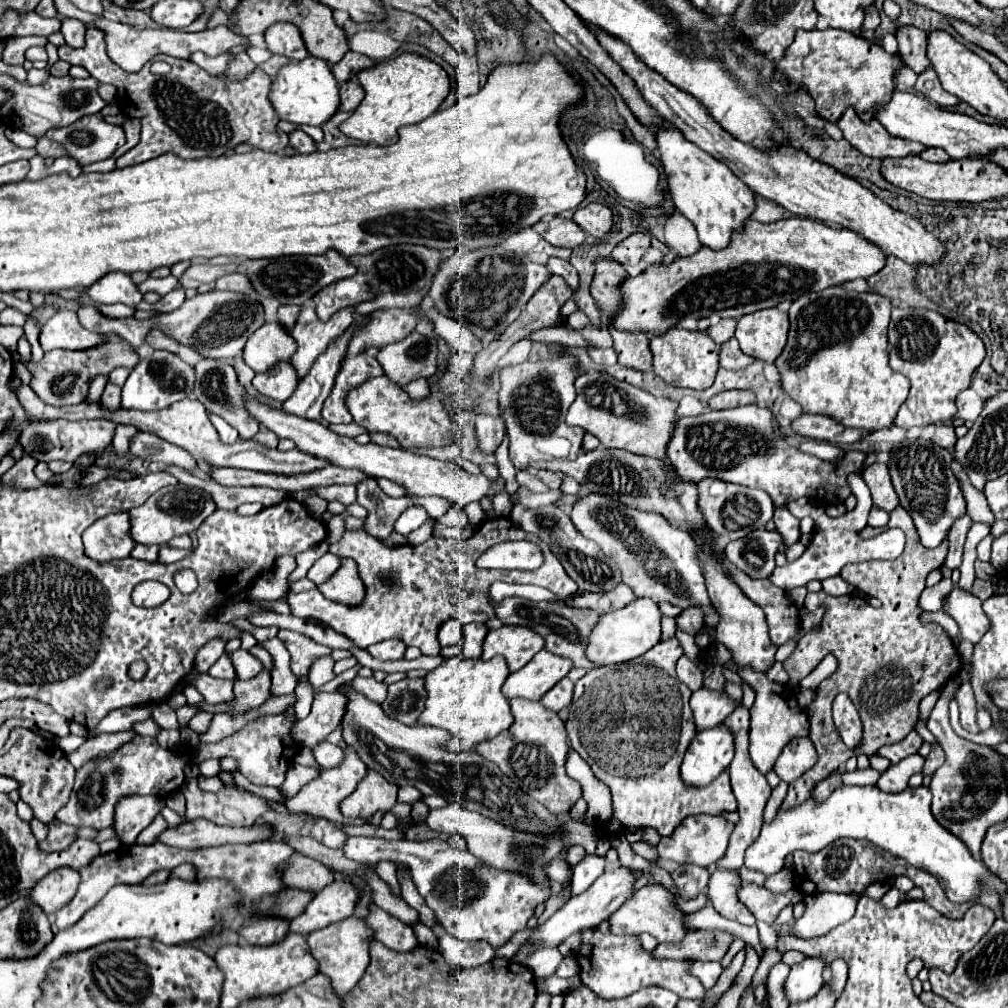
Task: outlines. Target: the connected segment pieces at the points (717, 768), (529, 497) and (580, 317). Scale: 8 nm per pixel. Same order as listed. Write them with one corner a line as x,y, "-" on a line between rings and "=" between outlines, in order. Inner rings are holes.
723,725
703,729
691,741
683,763
681,779
689,787
705,787
721,771
729,767
733,759
733,737
731,731
=
519,487
519,491
515,495
511,495
511,501
527,507
527,509
537,509
537,507
545,507
545,505
553,505
557,499
561,499
563,493
561,491
547,491
547,493
531,493
525,487
=
577,309
577,311
573,311
573,313
567,317
567,325
569,325
571,329
581,331
581,329
589,327
589,319
587,319
587,315
585,315
581,309

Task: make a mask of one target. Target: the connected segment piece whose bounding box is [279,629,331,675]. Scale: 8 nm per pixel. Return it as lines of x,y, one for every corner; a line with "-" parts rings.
287,629
279,631
279,639
285,643
287,651
291,653
291,669
293,669
295,675
307,675
309,665
315,657
331,653
329,647
315,643
307,635
293,633
293,631
287,631

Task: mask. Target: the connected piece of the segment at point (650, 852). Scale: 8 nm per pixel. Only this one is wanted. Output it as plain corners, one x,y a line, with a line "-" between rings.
637,841
637,843
631,843
631,847
633,847
633,851
637,853
637,855
641,855
641,857
645,857
645,859
649,859
649,861
657,861
657,851
655,851
655,847
651,847
651,845
647,845
647,843
641,843
641,841

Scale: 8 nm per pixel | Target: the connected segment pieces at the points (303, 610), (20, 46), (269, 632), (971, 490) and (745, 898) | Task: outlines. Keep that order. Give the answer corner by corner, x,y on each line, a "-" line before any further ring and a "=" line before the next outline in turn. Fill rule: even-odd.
507,517
487,519
481,523
475,535
466,543
453,539
431,539
423,545
399,545
387,547
379,539
367,535
365,531
345,533
345,539
331,545
331,553
341,557
351,557
359,567
359,577
365,583
367,595
359,607
339,605
335,601
325,599
317,589
303,593
289,593
287,603
291,605
291,613
303,619
325,623
333,629
345,631
345,637
353,639
359,649
367,649
369,645
383,639
401,639
405,645
415,645
423,651
423,655
439,655
441,645
437,639
437,631
441,623
447,619
458,619
464,625
471,622
487,623
495,617
495,607
489,597
489,587
495,581
505,583
531,583
541,585
553,591
561,601
569,599
577,593
577,583
565,573
559,559
553,555
551,545
541,545
541,537
535,533
525,533
-
527,539
541,545
545,563
535,571
503,571
503,569
477,569
475,561
481,557
485,549
501,541
=
25,36
13,37
7,39
7,47
3,51
3,61
9,65
23,65
25,63
25,49
31,45
45,46
48,43
47,37
43,36
=
249,623
249,627
251,627
253,637
257,639
257,645
261,645
261,643
273,639
273,637
277,635
277,631
279,631
277,627
257,627
257,625
251,625
251,623
=
963,471
957,473
957,479
961,481
961,489
963,489
963,495
967,499
967,513
971,515
971,519
975,523
989,523
989,525
993,525
995,517
993,517
985,497
983,497
983,493
979,493
975,487
971,487
971,483
969,483
969,479
967,479
967,475
=
743,883
741,891
739,891
739,899
749,907
749,911
753,915
757,915
759,921
773,925
779,911
789,903
797,903
801,899
801,893
793,889
789,893
775,895
775,893
767,891
765,887
757,887
753,883

